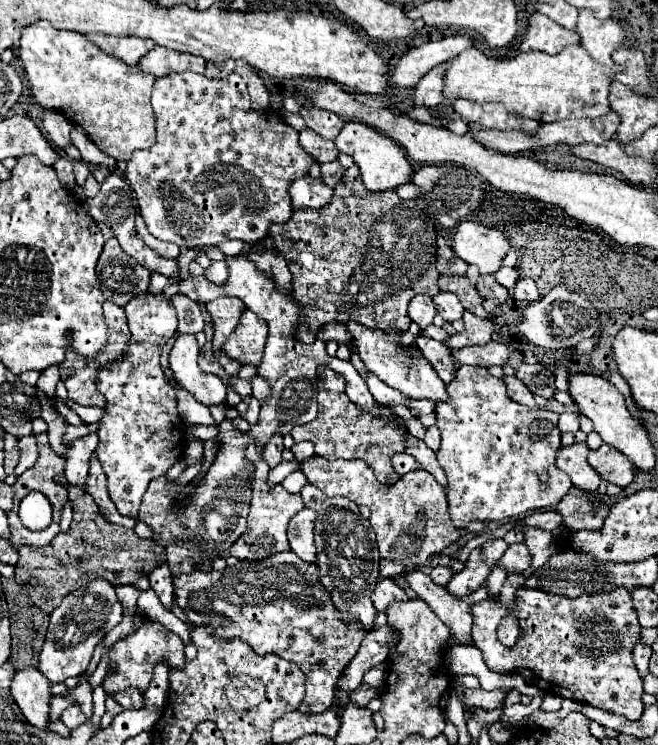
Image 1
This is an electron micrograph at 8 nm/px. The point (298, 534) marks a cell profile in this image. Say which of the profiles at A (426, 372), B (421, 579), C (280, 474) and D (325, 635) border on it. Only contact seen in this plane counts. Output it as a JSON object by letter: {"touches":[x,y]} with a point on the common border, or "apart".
{"A":"apart","B":"apart","C":"apart","D":{"touches":[300,558]}}

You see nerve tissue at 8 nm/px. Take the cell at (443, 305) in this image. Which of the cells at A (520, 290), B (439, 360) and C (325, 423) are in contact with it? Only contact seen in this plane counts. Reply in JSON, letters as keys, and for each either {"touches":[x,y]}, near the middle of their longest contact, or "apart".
{"A":"apart","B":"apart","C":"apart"}

